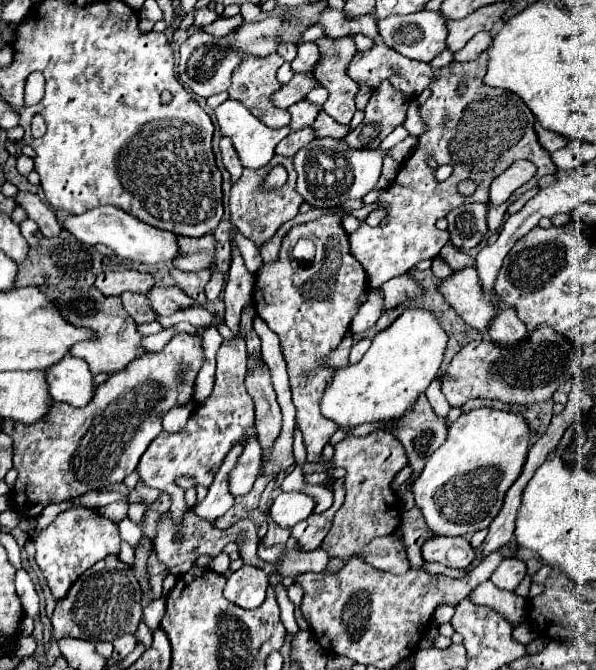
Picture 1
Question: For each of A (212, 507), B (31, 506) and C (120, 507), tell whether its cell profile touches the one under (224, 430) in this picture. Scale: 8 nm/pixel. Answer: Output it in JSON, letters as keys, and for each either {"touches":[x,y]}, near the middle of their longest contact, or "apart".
{"A":{"touches":[223,460]},"B":{"touches":[146,449]},"C":"apart"}

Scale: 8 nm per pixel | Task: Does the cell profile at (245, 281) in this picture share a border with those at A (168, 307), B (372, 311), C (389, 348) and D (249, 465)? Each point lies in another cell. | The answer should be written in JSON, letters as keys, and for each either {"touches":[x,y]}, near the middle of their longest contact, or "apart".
{"A":"apart","B":"apart","C":"apart","D":"apart"}

